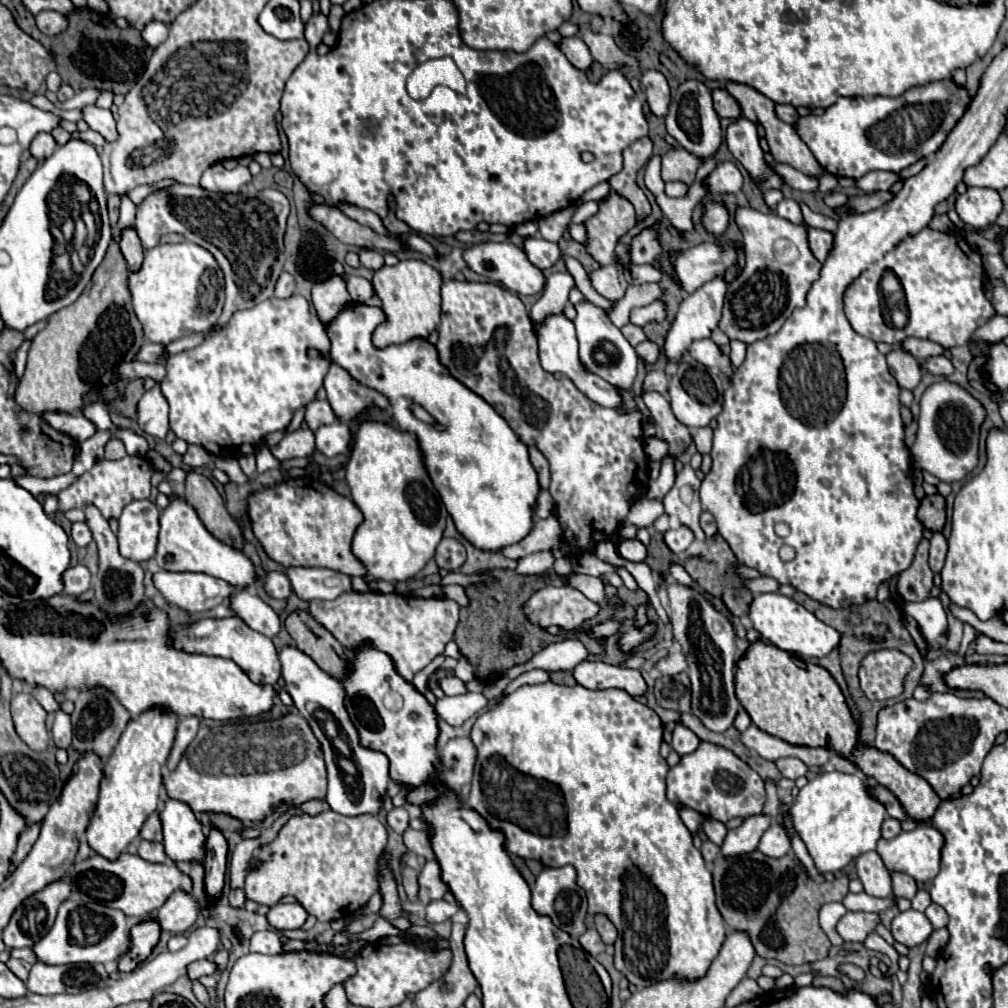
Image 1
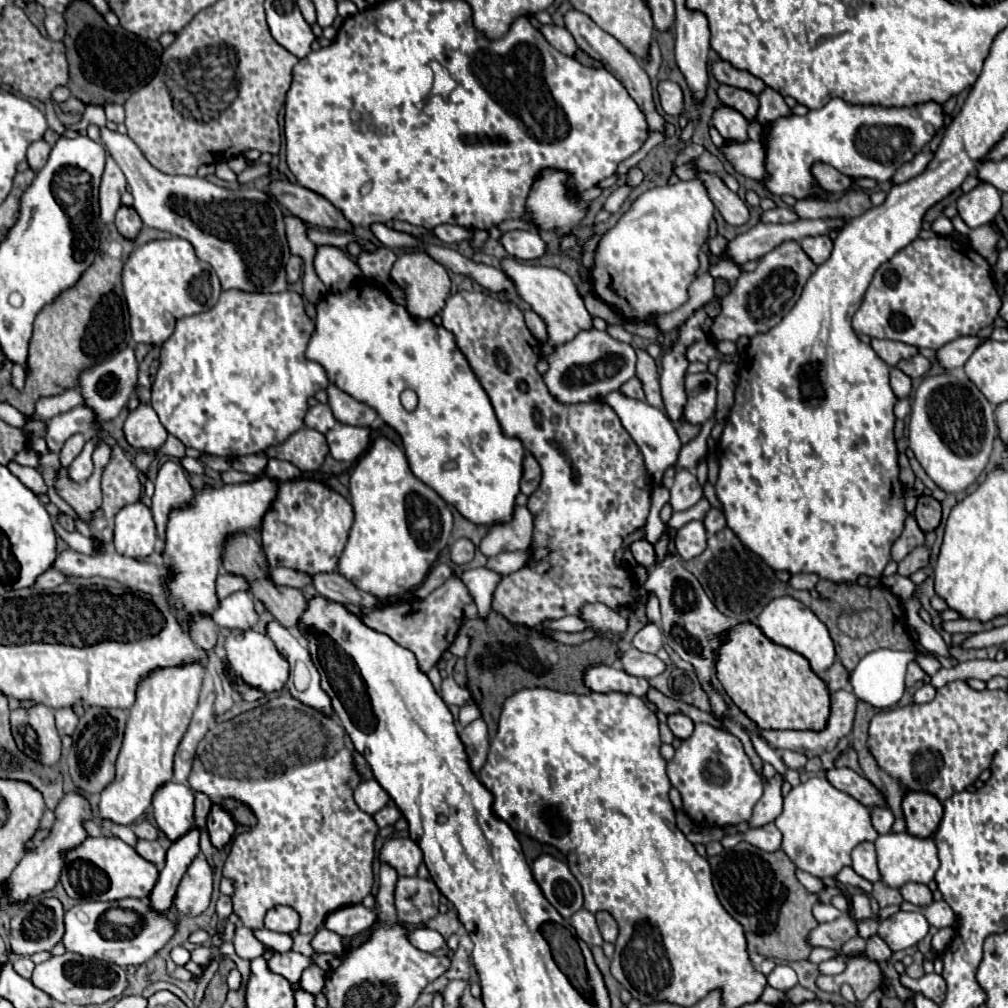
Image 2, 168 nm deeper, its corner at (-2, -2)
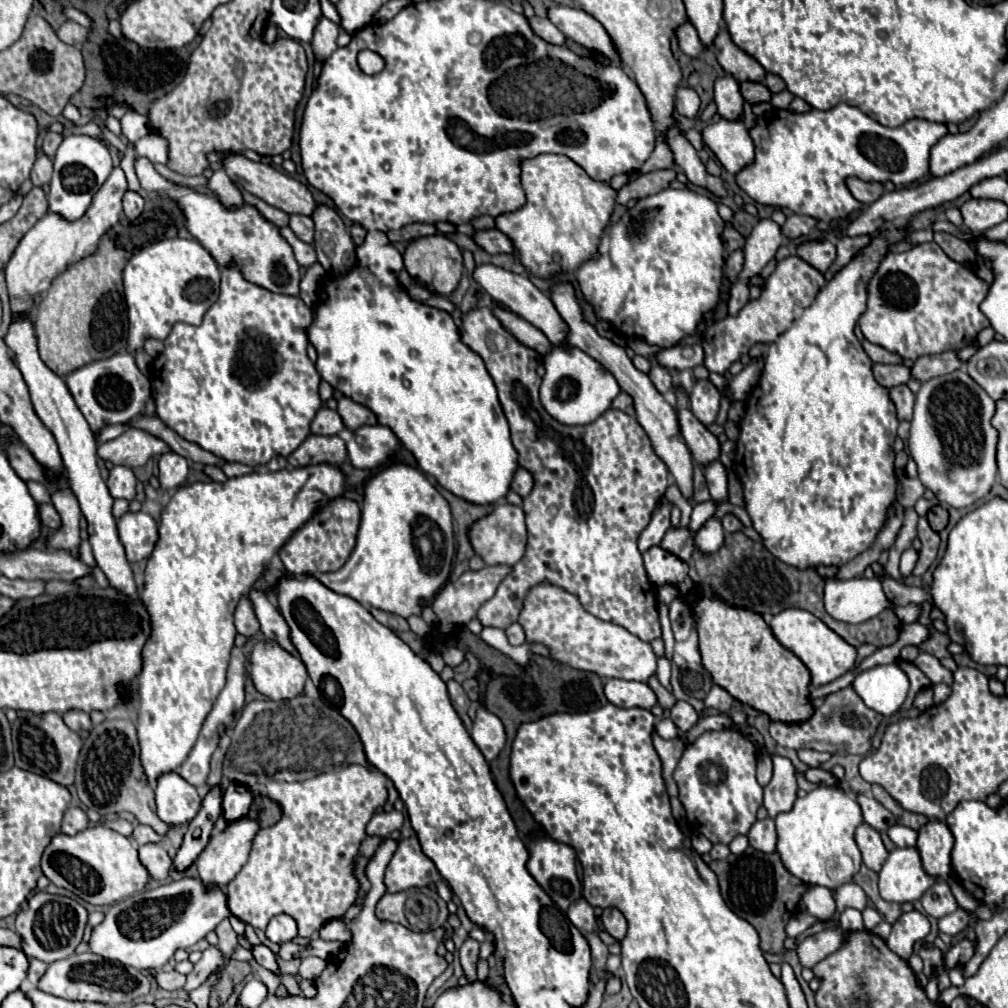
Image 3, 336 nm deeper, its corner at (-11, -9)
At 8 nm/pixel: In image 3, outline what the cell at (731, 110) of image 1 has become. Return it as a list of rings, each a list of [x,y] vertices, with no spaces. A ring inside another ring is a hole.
[[[742,82],[740,84],[740,92],[744,96],[744,100],[748,100],[750,104],[758,104],[758,102],[770,102],[772,94],[768,92],[768,88],[762,82]]]

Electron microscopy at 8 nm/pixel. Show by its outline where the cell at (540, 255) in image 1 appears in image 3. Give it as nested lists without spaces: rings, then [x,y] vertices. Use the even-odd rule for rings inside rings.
[[[490,228],[490,230],[476,230],[472,234],[472,240],[476,242],[478,248],[484,248],[484,252],[488,254],[512,254],[514,248],[512,248],[512,242],[496,228]]]

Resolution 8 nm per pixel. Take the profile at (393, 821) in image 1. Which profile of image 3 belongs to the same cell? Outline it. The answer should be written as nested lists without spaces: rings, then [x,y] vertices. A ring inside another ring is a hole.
[[[392,809],[388,810],[388,812],[380,812],[380,814],[374,814],[372,820],[368,822],[366,834],[368,834],[368,836],[386,838],[386,836],[390,836],[390,832],[400,830],[400,826],[403,825],[403,822],[404,815],[398,810]]]

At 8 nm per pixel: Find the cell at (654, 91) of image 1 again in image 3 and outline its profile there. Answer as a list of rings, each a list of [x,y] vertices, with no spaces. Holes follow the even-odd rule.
[[[678,88],[676,94],[676,112],[686,118],[696,118],[700,108],[700,98],[692,88]]]

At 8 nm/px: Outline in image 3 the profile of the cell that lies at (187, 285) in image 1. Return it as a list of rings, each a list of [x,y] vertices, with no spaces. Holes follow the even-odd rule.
[[[166,238],[160,242],[154,242],[142,250],[138,250],[128,264],[124,266],[124,298],[128,304],[128,350],[134,355],[137,366],[144,375],[150,376],[152,358],[142,351],[142,342],[146,338],[158,338],[164,340],[172,324],[186,322],[186,324],[200,324],[206,310],[216,302],[220,292],[220,270],[212,254],[198,242],[198,240],[186,240],[186,238]]]

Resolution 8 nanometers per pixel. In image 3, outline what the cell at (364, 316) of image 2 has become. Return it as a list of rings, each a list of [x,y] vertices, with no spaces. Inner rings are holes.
[[[368,232],[366,240],[360,246],[356,246],[356,264],[352,270],[346,272],[344,276],[336,276],[336,278],[330,278],[330,274],[324,276],[320,302],[316,306],[316,312],[314,312],[314,320],[306,328],[308,340],[318,352],[316,370],[332,388],[340,390],[344,396],[356,400],[358,404],[364,404],[366,408],[370,408],[376,414],[380,424],[390,426],[394,430],[394,434],[402,440],[402,444],[414,454],[420,468],[424,472],[432,474],[446,490],[450,490],[452,494],[456,494],[468,502],[474,502],[474,504],[494,504],[506,496],[506,492],[510,490],[512,476],[518,468],[518,462],[516,462],[518,454],[510,442],[510,430],[508,430],[508,422],[506,422],[506,416],[502,412],[502,406],[498,402],[498,396],[496,396],[496,386],[494,386],[482,358],[476,352],[472,352],[468,346],[464,346],[464,342],[460,340],[460,330],[454,324],[452,316],[448,312],[442,312],[438,308],[430,308],[424,302],[410,298],[406,288],[402,288],[402,284],[398,282],[398,274],[402,272],[402,268],[404,268],[402,254],[394,248],[394,244],[388,240],[388,236],[384,232]]]

